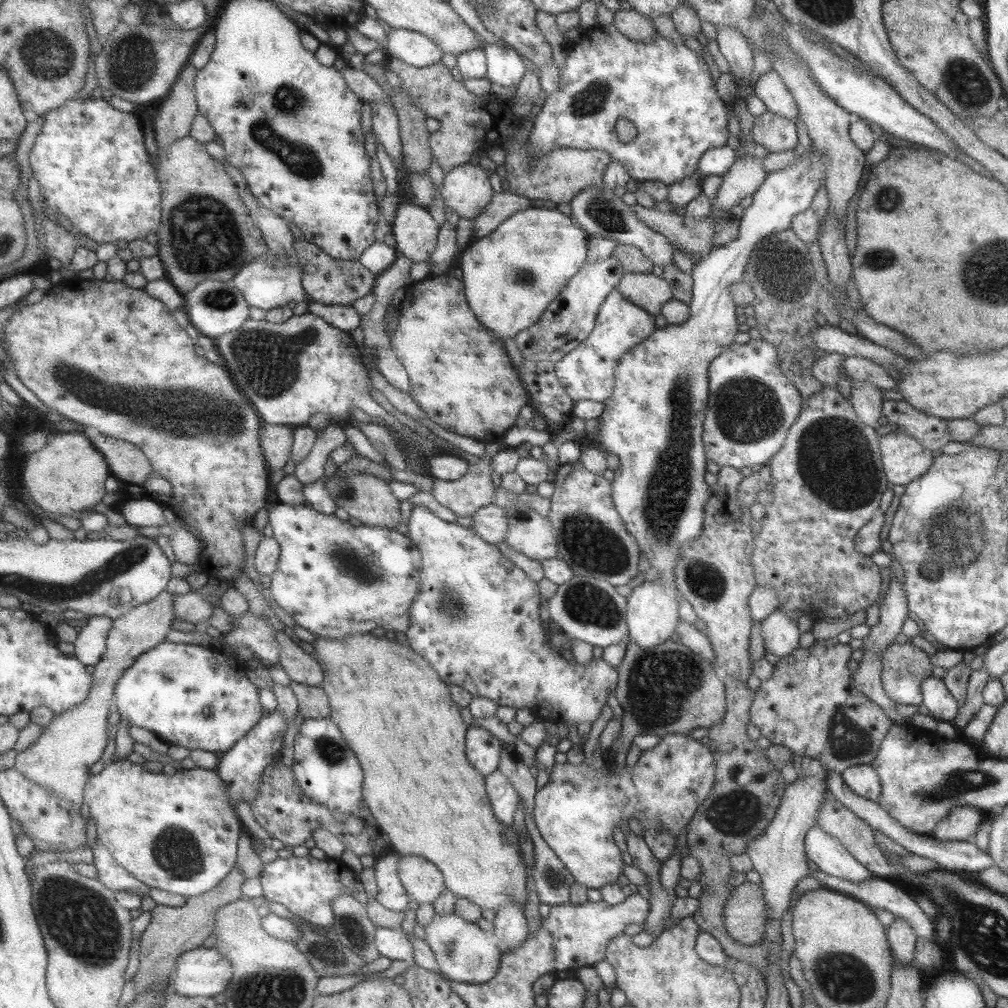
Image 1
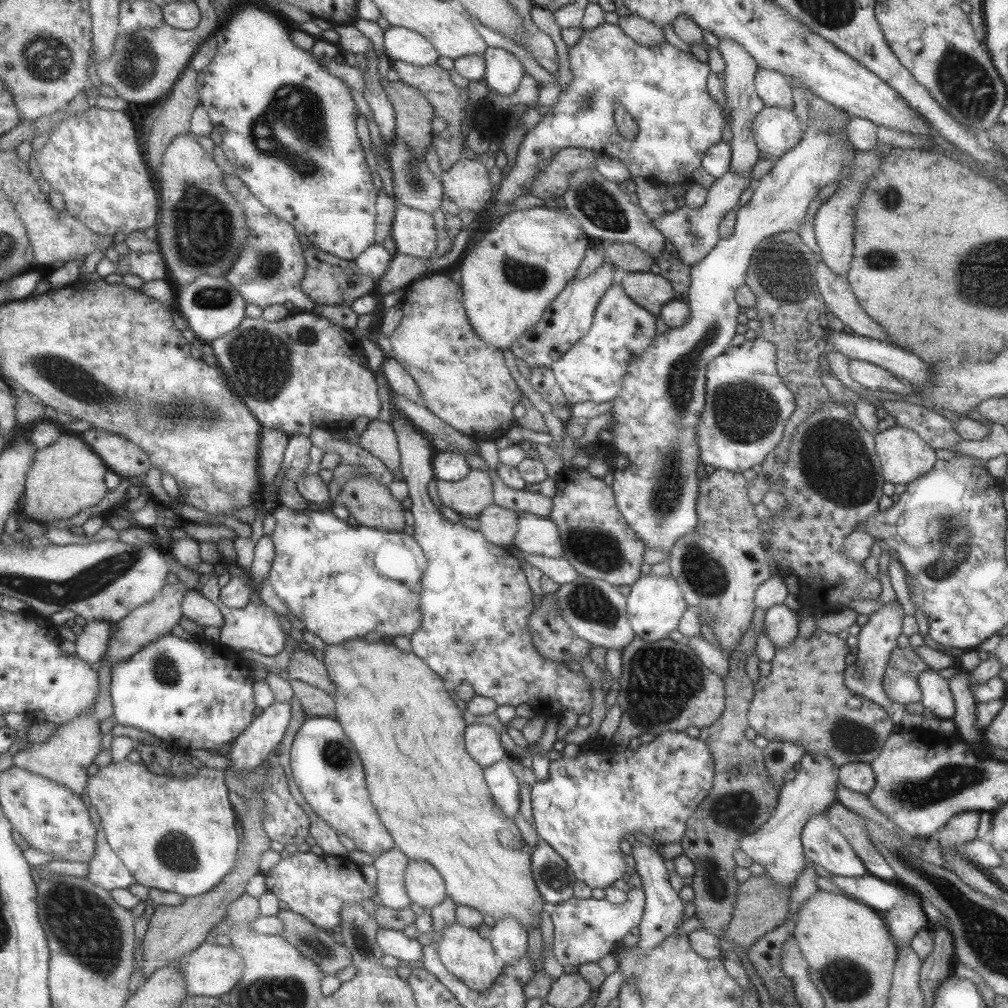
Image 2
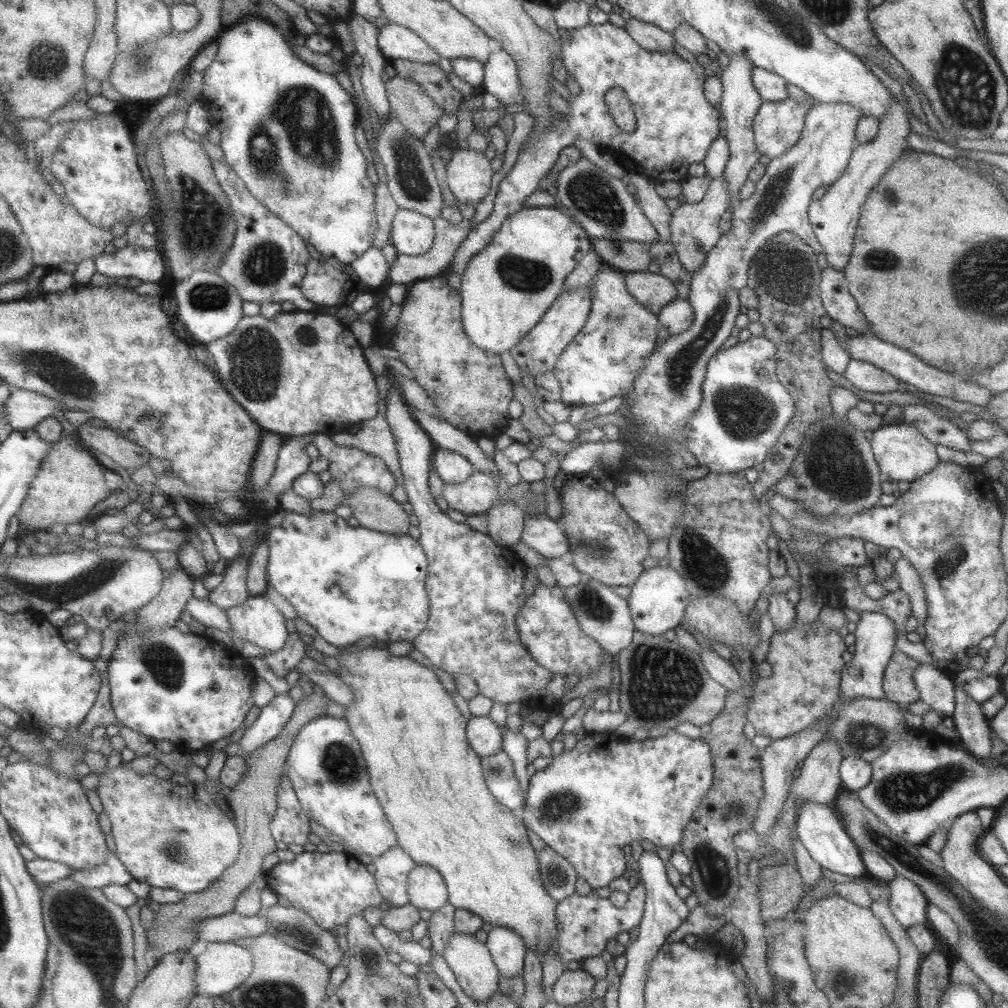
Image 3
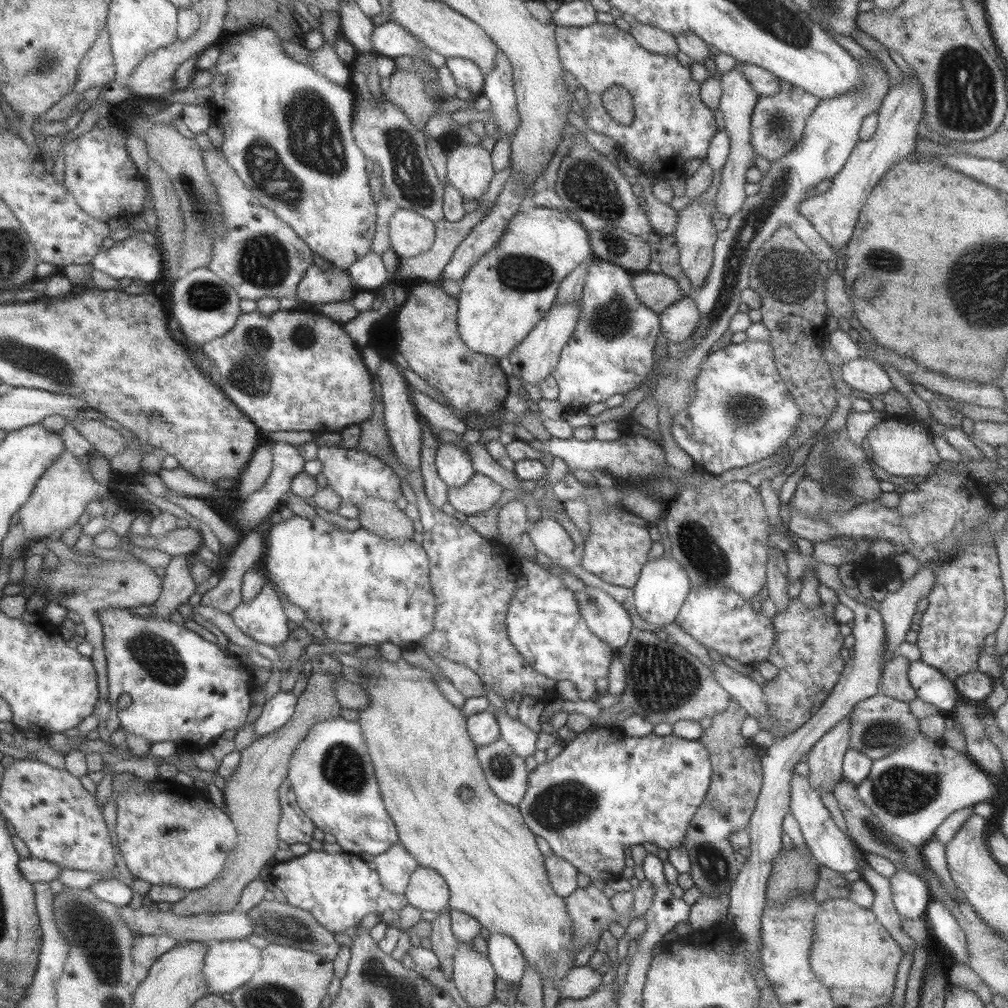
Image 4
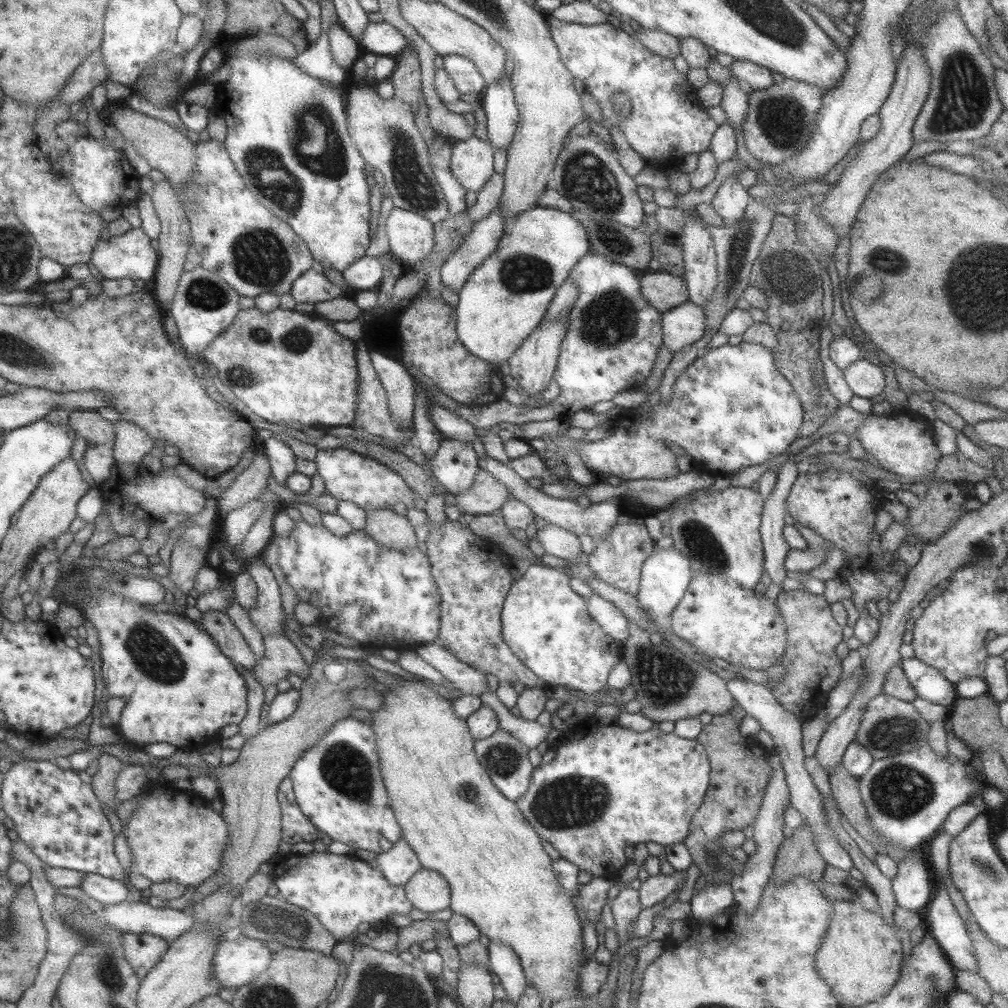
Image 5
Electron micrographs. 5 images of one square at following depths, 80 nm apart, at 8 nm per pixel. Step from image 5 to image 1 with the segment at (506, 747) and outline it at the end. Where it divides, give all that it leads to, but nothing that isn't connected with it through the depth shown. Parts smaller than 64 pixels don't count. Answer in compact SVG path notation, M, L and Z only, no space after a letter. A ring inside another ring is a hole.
M498 768L484 778L484 785L495 818L511 827L513 812L520 800L517 791Z

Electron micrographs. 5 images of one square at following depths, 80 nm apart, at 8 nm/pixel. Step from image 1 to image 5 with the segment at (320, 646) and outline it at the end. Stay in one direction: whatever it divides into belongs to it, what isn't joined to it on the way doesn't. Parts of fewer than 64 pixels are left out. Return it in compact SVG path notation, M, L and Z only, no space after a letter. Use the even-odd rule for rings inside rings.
M403 678L401 680L403 685L391 685L390 691L381 693L384 706L379 710L374 710L372 718L367 721L367 724L371 726L371 730L375 732L373 736L377 736L375 742L377 742L376 753L379 758L379 768L381 768L380 771L381 776L383 776L383 782L385 782L385 788L388 790L387 794L391 810L401 829L401 837L414 850L423 869L434 871L447 881L450 888L450 905L448 908L450 908L451 912L470 920L481 934L485 934L488 937L490 942L509 945L509 948L519 959L526 982L537 991L540 1002L543 1002L543 1000L557 1002L564 998L575 998L575 1000L581 998L582 996L578 991L578 980L586 957L583 955L580 918L572 903L571 896L562 889L562 886L553 876L553 872L551 872L552 861L545 853L543 847L541 847L542 839L531 828L518 806L513 801L505 798L495 788L489 775L485 772L483 766L479 764L474 753L474 739L468 732L465 719L457 718L453 714L449 699L443 699L435 691L425 687L425 685L421 685L421 683L417 683L417 681L407 681Z

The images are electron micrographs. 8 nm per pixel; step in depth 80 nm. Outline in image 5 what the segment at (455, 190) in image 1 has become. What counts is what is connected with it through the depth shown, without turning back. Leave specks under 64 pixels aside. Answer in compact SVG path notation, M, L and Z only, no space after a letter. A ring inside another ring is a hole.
M474 135L452 146L449 162L451 176L465 192L479 192L494 173L492 147Z

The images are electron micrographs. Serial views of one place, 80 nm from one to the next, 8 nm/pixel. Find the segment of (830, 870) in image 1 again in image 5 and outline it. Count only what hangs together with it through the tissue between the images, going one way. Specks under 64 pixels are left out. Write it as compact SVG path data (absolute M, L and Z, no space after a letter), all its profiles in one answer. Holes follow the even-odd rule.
M731 679L725 680L727 690L731 693L734 702L739 705L747 715L752 716L757 720L759 727L767 732L774 743L774 747L778 750L778 757L782 769L784 770L784 777L788 786L790 794L790 803L792 807L799 812L803 823L810 826L811 832L814 834L814 843L818 853L826 864L837 868L837 870L849 872L854 866L849 854L843 849L829 827L825 824L825 815L822 805L822 796L813 785L811 777L803 767L803 760L805 755L802 749L802 735L801 726L802 720L793 716L789 711L779 706L776 698L773 696L771 688L765 685L755 684L747 680Z

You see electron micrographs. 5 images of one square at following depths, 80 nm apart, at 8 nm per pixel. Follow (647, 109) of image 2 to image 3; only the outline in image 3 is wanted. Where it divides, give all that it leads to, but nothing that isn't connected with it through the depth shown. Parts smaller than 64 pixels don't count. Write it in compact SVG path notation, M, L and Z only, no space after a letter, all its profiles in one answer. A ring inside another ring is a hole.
M609 21L603 24L587 23L581 28L568 31L568 34L568 38L560 38L561 53L558 57L568 74L577 82L580 88L579 95L571 95L568 114L556 114L549 131L545 131L541 137L525 140L522 144L523 149L519 150L513 167L499 182L499 191L495 195L492 211L483 221L470 228L455 250L453 260L448 264L445 275L450 273L460 275L465 270L469 259L489 244L493 235L501 228L502 222L511 213L522 209L522 203L529 195L536 192L539 179L545 177L545 174L554 166L561 150L571 146L576 138L587 140L603 148L608 154L618 159L628 172L645 175L646 178L653 178L653 180L679 182L688 178L688 164L701 163L715 138L719 138L719 130L722 128L720 112L709 105L703 96L702 72L704 67L696 60L687 62L677 56L673 50L657 52L645 50L625 32L623 27L616 27ZM615 86L621 88L631 102L636 119L634 132L618 130L603 103L603 94Z

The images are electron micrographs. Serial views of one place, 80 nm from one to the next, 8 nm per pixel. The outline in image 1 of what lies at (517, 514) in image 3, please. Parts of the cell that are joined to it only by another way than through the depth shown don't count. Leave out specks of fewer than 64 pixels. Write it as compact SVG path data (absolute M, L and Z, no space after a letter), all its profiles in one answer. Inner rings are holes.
M491 503L476 510L471 518L472 529L485 542L496 545L505 540L508 524L504 508Z

